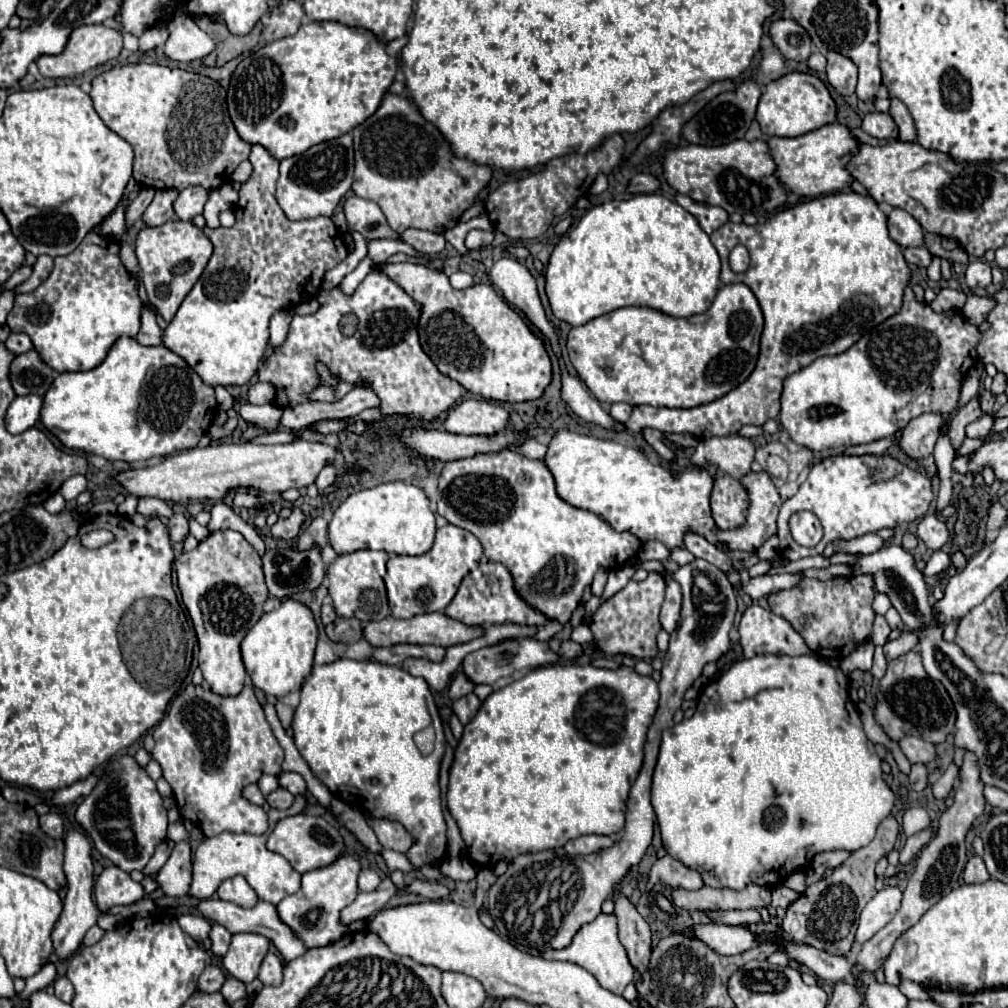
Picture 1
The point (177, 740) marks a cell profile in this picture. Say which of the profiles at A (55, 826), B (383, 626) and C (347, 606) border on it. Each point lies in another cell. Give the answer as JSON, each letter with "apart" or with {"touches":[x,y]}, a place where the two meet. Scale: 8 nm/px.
{"A":"apart","B":"apart","C":"apart"}

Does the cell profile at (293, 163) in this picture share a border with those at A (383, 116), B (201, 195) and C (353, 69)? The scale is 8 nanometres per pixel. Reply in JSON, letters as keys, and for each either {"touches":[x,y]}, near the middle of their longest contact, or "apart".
{"A":{"touches":[354,161]},"B":"apart","C":{"touches":[314,145]}}

